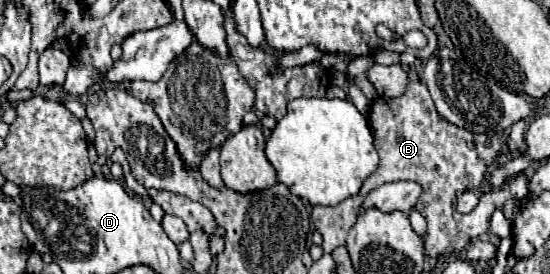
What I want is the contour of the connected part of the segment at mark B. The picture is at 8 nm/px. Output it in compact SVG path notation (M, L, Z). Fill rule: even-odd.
M421 80L409 82L405 94L399 98L377 98L371 104L369 120L373 126L375 148L381 158L377 170L367 178L359 194L343 200L339 206L333 208L313 206L311 220L317 232L321 232L323 236L321 246L325 252L333 252L337 246L345 244L345 238L361 212L361 202L371 190L385 183L415 180L417 184L423 186L423 194L417 200L417 210L427 220L427 232L423 236L423 242L425 242L425 256L429 258L463 250L465 246L471 244L471 240L489 230L489 218L495 208L502 209L509 196L523 198L527 194L527 178L525 174L519 174L513 180L509 180L503 188L493 188L491 192L479 198L475 210L483 212L471 212L471 214L457 212L455 208L457 194L465 192L467 186L471 188L481 186L487 162L493 162L493 158L499 154L501 142L495 134L473 134L443 120L437 114L431 96Z

